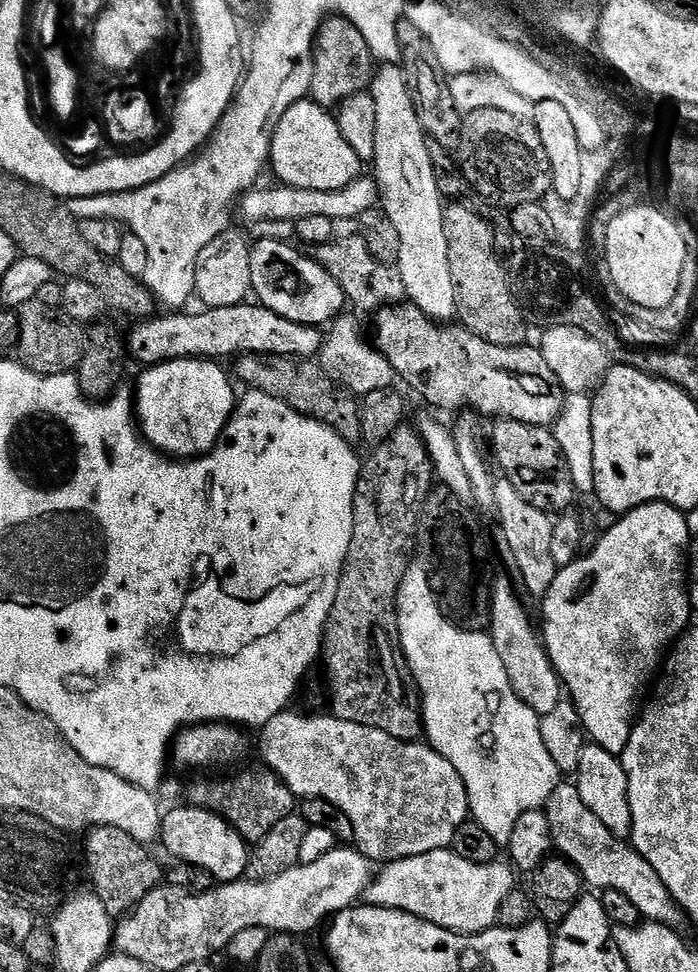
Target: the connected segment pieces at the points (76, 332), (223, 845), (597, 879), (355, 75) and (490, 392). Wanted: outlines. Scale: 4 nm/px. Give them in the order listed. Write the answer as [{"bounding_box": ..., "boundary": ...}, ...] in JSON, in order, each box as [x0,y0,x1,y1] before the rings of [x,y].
[{"bounding_box":[18,300,86,376],"boundary":[[[37,300],[23,304],[18,309],[20,342],[18,356],[25,368],[40,376],[63,376],[75,373],[82,362],[86,332],[65,314],[63,308],[44,306]]]},{"bounding_box":[160,808,250,881],"boundary":[[[172,808],[163,813],[160,826],[160,840],[164,848],[173,856],[172,860],[181,864],[192,864],[200,871],[208,873],[213,881],[245,879],[248,870],[250,845],[218,814],[205,808]]]},{"bounding_box":[546,782,682,926],"boundary":[[[561,782],[554,790],[554,794],[550,794],[546,811],[555,851],[579,870],[585,885],[589,889],[598,888],[597,890],[601,893],[618,891],[619,894],[624,894],[627,898],[630,898],[645,921],[667,926],[679,925],[679,920],[682,920],[681,909],[666,890],[662,880],[658,878],[658,874],[636,853],[635,848],[625,843],[621,837],[615,836],[602,822],[602,818],[598,818],[598,814],[594,814],[594,810],[590,810],[590,806],[586,806],[586,802],[582,802],[582,794],[578,794],[575,783]]]},{"bounding_box":[311,15,374,106],"boundary":[[[329,15],[321,19],[312,46],[314,74],[311,99],[325,106],[338,106],[354,94],[369,91],[374,75],[372,52],[374,52],[373,45],[369,44],[359,30],[343,16]]]},{"bounding_box":[375,302,566,428],"boundary":[[[408,302],[397,303],[395,306],[385,306],[375,313],[376,318],[376,344],[380,355],[385,356],[390,362],[390,366],[394,366],[397,377],[401,381],[405,380],[422,399],[428,404],[433,404],[436,408],[464,408],[460,410],[471,410],[473,413],[481,412],[484,416],[492,416],[491,418],[499,418],[501,420],[513,420],[514,422],[522,422],[530,426],[538,426],[546,428],[555,425],[556,419],[560,417],[560,412],[564,409],[564,401],[566,393],[560,379],[554,374],[554,370],[550,370],[550,365],[546,362],[546,358],[540,353],[539,347],[521,346],[515,348],[507,348],[506,346],[492,345],[488,341],[484,341],[481,337],[476,336],[470,329],[463,326],[445,326],[443,323],[437,323],[432,320],[422,310],[413,307]]]}]

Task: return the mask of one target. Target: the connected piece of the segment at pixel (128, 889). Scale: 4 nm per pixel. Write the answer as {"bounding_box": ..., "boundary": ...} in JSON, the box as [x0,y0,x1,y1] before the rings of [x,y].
{"bounding_box":[84,826,162,918],"boundary":[[[98,826],[88,829],[84,840],[84,864],[88,867],[88,876],[92,879],[91,891],[106,906],[113,918],[123,918],[137,908],[150,894],[162,884],[162,867],[151,856],[145,845],[139,844],[126,830],[114,826]]]}

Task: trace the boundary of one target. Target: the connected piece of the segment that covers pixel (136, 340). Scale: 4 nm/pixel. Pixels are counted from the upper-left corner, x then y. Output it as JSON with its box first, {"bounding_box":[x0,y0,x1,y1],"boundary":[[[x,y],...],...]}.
{"bounding_box":[126,302,322,366],"boundary":[[[245,302],[243,304],[235,304],[234,306],[222,306],[221,308],[204,308],[200,312],[192,312],[193,310],[176,310],[171,314],[164,314],[168,316],[153,315],[151,318],[141,319],[132,328],[132,333],[127,333],[126,336],[126,352],[129,357],[132,356],[140,363],[140,366],[151,366],[154,364],[165,364],[171,360],[215,360],[217,362],[223,361],[223,356],[232,356],[231,358],[239,358],[242,356],[281,356],[289,357],[293,360],[312,360],[313,357],[319,353],[322,347],[322,332],[319,327],[311,324],[299,324],[298,322],[290,322],[286,318],[282,318],[278,314],[274,314],[274,310],[264,307],[259,302]]]}

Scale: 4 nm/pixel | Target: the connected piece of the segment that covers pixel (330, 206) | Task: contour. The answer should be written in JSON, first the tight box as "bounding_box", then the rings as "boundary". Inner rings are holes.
{"bounding_box":[238,174,378,224],"boundary":[[[361,174],[354,182],[350,182],[350,186],[346,186],[342,190],[334,190],[333,192],[302,190],[301,188],[290,188],[287,186],[275,187],[257,187],[255,190],[245,192],[238,201],[238,216],[241,216],[248,224],[272,224],[275,220],[295,222],[302,218],[310,218],[314,214],[337,222],[343,222],[343,220],[356,222],[359,221],[362,213],[377,207],[378,204],[376,181],[368,174]]]}

